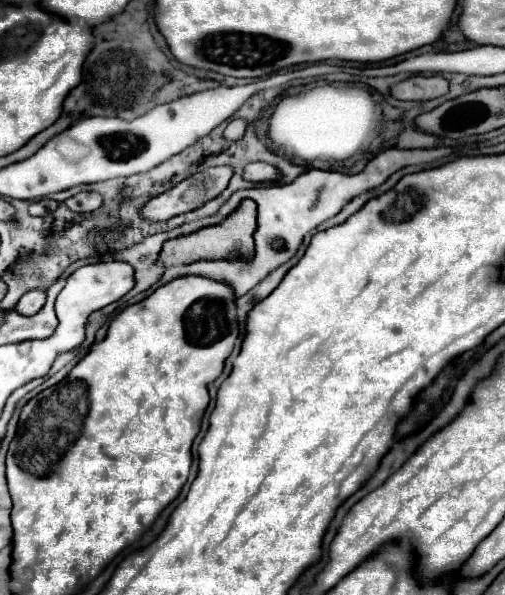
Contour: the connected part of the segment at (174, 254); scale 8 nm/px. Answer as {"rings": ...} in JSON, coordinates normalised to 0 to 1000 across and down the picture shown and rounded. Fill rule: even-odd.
{"rings":[[[481,336],[465,356],[453,360],[438,376],[398,383],[382,393],[354,397],[347,403],[327,407],[319,420],[319,440],[327,447],[347,447],[347,444],[370,444],[402,434],[465,434],[465,430],[501,430],[501,393],[509,387],[509,346],[501,336]]]}

